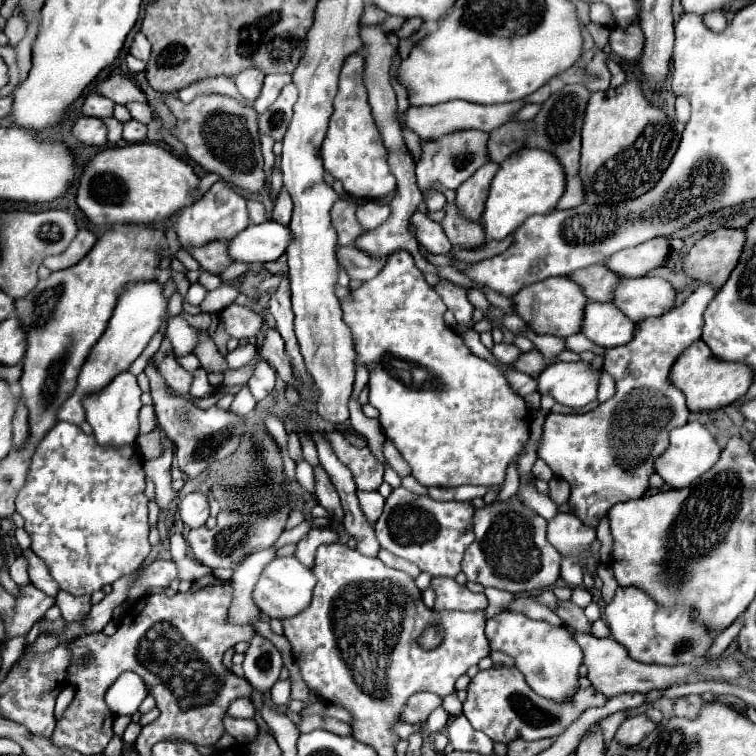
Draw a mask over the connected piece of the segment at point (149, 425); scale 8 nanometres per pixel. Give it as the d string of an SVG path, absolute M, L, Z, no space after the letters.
M145 405L145 407L141 409L139 421L141 421L141 433L149 433L151 429L155 429L157 419L155 419L155 409L153 409L153 405Z

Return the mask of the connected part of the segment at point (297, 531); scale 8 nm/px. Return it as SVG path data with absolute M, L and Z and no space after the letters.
M304 521L290 530L285 530L272 547L278 550L284 545L297 543L310 531L311 527L310 522Z

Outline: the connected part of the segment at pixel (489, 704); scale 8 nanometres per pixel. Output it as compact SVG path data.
M491 667L487 671L479 671L469 687L467 699L463 703L463 715L469 719L473 729L483 731L493 741L509 743L513 739L553 739L561 735L585 709L589 707L603 707L607 697L601 695L595 687L579 689L569 703L553 703L539 697L527 683L523 673L517 667Z

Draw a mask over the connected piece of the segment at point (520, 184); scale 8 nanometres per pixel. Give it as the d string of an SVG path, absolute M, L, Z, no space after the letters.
M519 149L509 155L491 181L491 191L481 215L481 225L489 239L501 241L511 235L527 217L535 213L549 213L565 191L565 175L559 161L547 151Z

